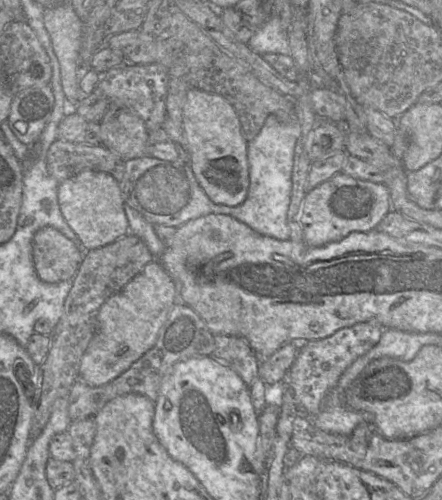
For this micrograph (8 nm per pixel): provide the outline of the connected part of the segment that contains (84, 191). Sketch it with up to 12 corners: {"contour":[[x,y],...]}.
{"contour":[[81,171],[60,182],[64,220],[86,249],[129,234],[120,183]]}

